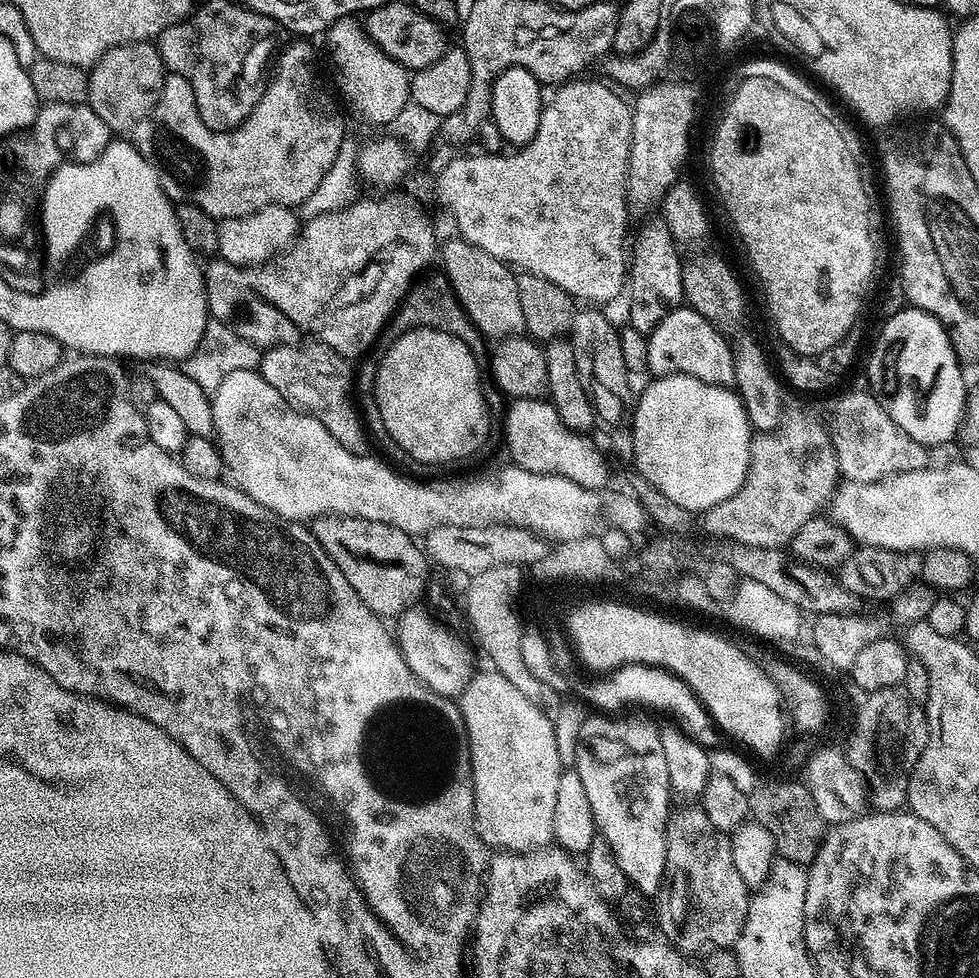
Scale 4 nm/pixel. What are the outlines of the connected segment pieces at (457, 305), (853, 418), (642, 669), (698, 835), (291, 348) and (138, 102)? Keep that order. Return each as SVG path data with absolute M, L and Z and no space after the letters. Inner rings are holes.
M443 274L427 276L417 279L412 287L404 293L400 307L393 312L391 320L384 325L384 340L392 342L397 340L403 334L400 328L406 329L407 332L412 328L437 328L443 332L454 334L462 342L466 342L468 349L476 353L476 365L482 370L487 369L490 364L490 352L487 347L484 349L486 337L477 330L476 323L469 318L467 310L456 297L456 291L452 289L448 277Z
M863 391L846 393L832 412L830 435L841 477L854 484L869 484L888 476L929 467L929 449L914 442L914 438L910 438L906 430L898 427L894 418L886 414L886 410L876 401L871 391Z
M626 663L606 673L594 674L575 687L573 695L589 707L600 712L618 712L630 704L642 704L652 708L668 709L681 722L686 733L699 740L705 748L712 750L724 740L723 733L714 727L714 721L707 708L696 697L696 692L680 677L668 669L644 663Z
M698 806L680 808L677 812L675 809L668 817L664 870L666 891L660 908L663 939L685 954L699 944L718 948L735 945L746 922L750 889L734 867L729 833L717 832Z
M315 342L303 346L280 344L261 355L258 371L274 390L278 390L278 394L282 394L287 404L318 418L318 422L322 422L322 426L326 426L326 430L330 430L350 454L363 456L369 451L370 436L354 403L354 372L343 356Z
M152 42L120 44L112 48L88 72L88 103L113 133L128 132L144 123L162 94L166 69L159 47Z

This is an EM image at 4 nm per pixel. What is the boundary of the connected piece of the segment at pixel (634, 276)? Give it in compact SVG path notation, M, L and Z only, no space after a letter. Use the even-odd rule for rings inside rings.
M663 222L648 224L641 230L636 238L636 246L630 250L630 267L626 272L626 297L628 296L627 323L634 329L645 334L652 332L666 314L684 304L684 291L682 290L682 255L678 249L678 241L672 235L668 225Z

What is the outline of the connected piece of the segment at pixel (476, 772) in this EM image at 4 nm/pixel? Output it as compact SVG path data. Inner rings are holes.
M487 670L488 672L477 671L473 675L472 680L463 692L458 697L458 707L462 718L464 719L464 734L466 743L470 750L470 758L472 759L472 775L470 777L472 782L472 792L476 795L476 830L484 840L485 844L491 844L497 850L507 850L510 852L525 853L529 850L535 850L551 845L553 843L554 826L554 804L558 802L558 784L562 773L562 765L558 758L558 742L554 742L554 730L552 729L552 721L549 713L539 708L529 698L521 693L513 685L508 682L502 674L495 670Z

